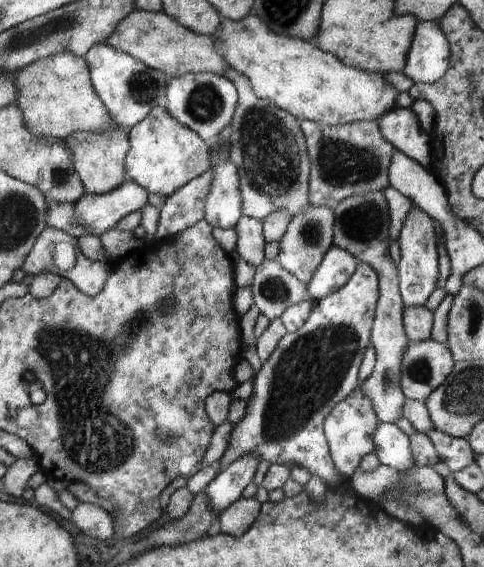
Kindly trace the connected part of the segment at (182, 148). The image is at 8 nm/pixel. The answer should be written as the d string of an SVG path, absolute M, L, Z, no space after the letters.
M154 107L149 117L129 130L130 153L125 179L139 183L149 193L168 197L211 168L210 146L196 131L185 127L165 108Z

